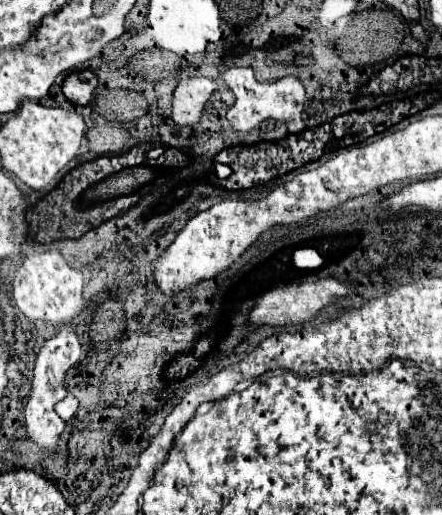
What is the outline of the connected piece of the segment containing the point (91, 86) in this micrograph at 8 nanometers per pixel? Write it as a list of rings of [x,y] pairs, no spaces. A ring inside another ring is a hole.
[[[76,72],[68,74],[68,78],[64,80],[64,86],[62,86],[62,92],[68,100],[72,100],[74,104],[82,104],[82,106],[88,106],[92,102],[92,96],[94,96],[94,90],[98,86],[98,78],[96,76],[88,76],[88,84],[80,82],[80,78],[76,76]]]

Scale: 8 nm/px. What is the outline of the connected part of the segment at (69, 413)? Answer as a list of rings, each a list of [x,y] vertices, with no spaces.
[[[68,394],[60,404],[56,404],[55,411],[58,412],[58,416],[62,418],[62,420],[70,420],[74,414],[76,414],[78,410],[78,400],[72,396],[72,394]]]

